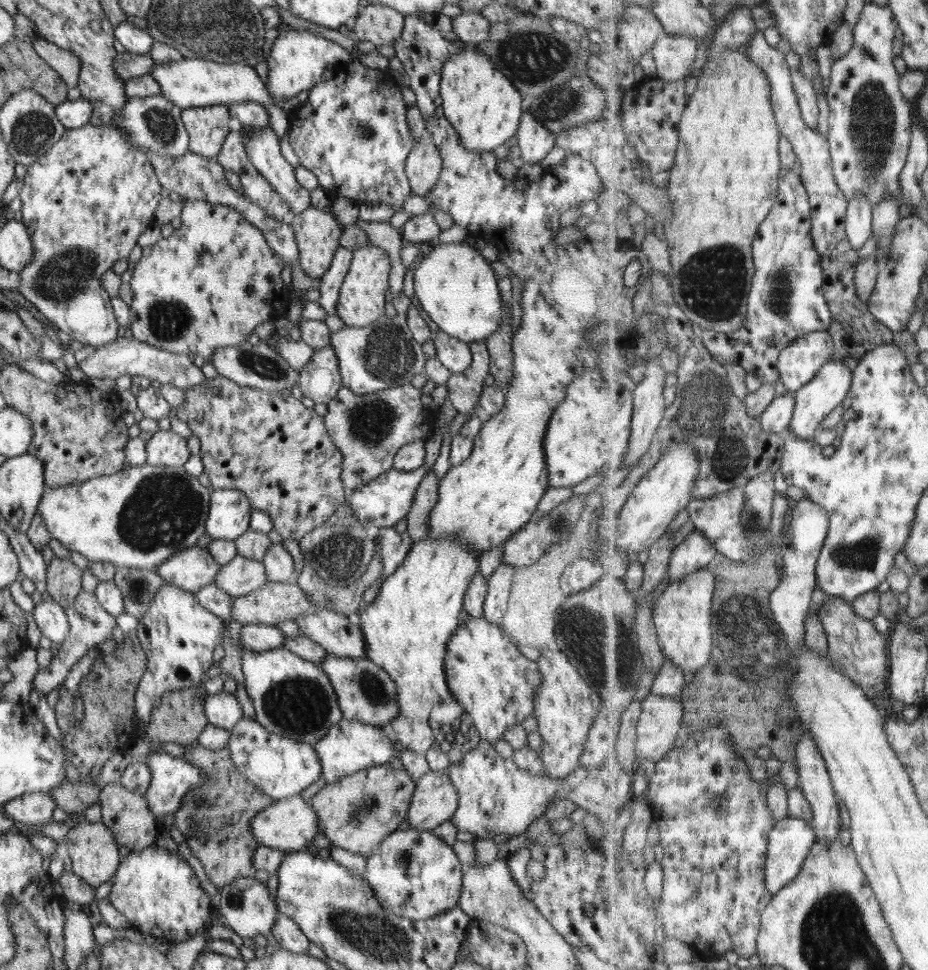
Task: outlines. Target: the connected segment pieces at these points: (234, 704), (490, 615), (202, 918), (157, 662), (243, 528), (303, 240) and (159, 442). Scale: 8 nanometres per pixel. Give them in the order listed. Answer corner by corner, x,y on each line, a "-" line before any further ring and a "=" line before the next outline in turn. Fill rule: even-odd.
224,690
218,694
208,695
204,710
210,724
229,731
244,716
236,695
=
500,563
487,580
487,593
483,606
483,616
491,623
500,626
502,617
507,610
513,576
514,566
=
150,845
144,850
132,850
119,862
116,875
112,879
112,891
107,898
117,911
128,919
132,927
148,936
168,942
188,941
194,938
194,935
202,933
212,908
211,900
192,867
182,856
163,852
156,845
=
163,583
155,592
143,618
139,619
137,635
145,650
147,667
136,688
135,714
148,726
153,705
164,693
201,686
206,670
213,663
212,652
223,642
223,622
206,610
194,593
=
211,489
211,503
205,533
214,540
232,540
249,530
251,504
236,489
=
309,207
301,214
291,216
299,248
299,263
310,278
322,277
340,247
338,240
344,227
329,209
=
172,430
157,431
145,444
146,464
162,468
184,466
191,458
187,440

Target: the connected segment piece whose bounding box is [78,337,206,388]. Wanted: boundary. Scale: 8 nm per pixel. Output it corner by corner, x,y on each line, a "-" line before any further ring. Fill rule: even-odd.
118,338
110,344
95,347
95,352
84,361
80,361
78,366
86,374
86,379
91,378
111,378
116,380
123,374
128,376
146,376
151,380
158,380
160,384
174,384
178,388
190,388
197,384
202,384
206,376
201,368
196,366
192,357
171,353
139,341
136,338

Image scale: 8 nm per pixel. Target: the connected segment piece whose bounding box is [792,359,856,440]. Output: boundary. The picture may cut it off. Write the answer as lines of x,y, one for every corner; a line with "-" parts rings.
832,359
830,363
824,366
820,374
810,384
804,386
795,394
798,407
794,421
792,421
792,431
806,440
817,440
818,432
824,428
824,420
832,415
834,408
843,406
844,402
848,400
848,396
853,395
855,373
844,362
844,359

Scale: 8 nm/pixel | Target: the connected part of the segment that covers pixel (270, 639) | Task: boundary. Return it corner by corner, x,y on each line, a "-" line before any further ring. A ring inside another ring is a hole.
244,625
241,630
243,649
265,651
285,646
285,637
275,625

